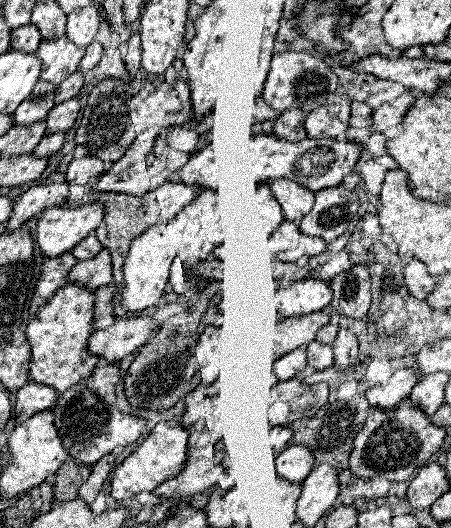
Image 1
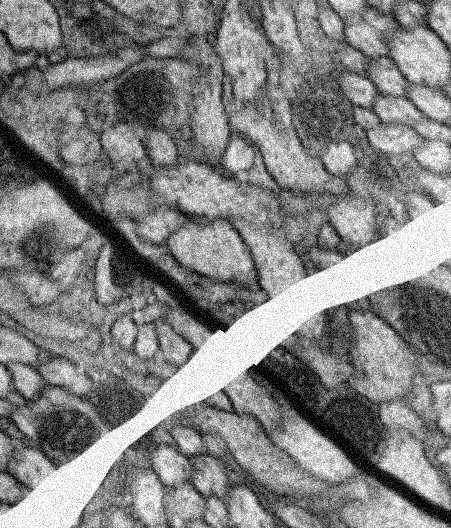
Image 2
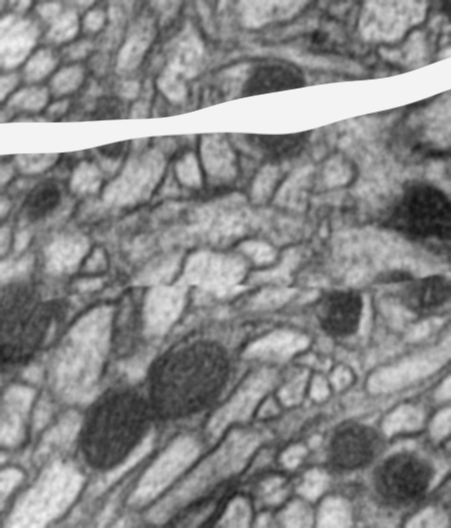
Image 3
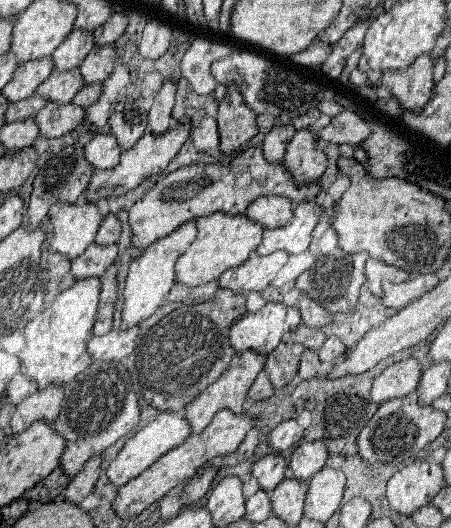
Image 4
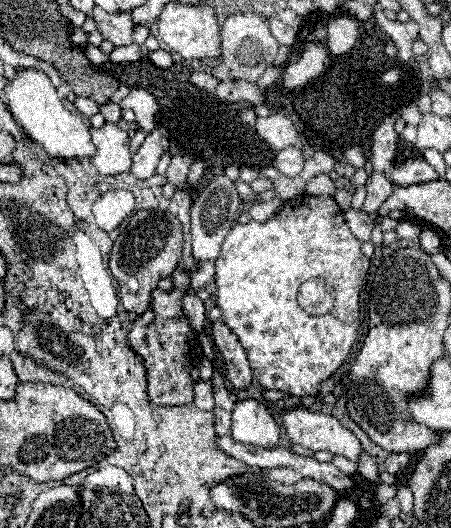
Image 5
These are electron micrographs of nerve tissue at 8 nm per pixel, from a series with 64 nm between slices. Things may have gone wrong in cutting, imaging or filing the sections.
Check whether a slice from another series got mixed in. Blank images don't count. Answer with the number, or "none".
5

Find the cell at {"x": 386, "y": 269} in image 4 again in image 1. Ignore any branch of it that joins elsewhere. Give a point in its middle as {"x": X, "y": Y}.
{"x": 421, "y": 283}

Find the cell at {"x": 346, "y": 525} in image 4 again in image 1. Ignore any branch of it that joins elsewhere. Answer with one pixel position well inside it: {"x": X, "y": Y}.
{"x": 342, "y": 520}

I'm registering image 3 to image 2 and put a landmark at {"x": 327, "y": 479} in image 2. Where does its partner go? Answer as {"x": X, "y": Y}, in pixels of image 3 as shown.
{"x": 158, "y": 497}

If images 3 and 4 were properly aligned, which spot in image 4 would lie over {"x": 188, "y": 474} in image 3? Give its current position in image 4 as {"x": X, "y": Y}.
{"x": 176, "y": 453}

